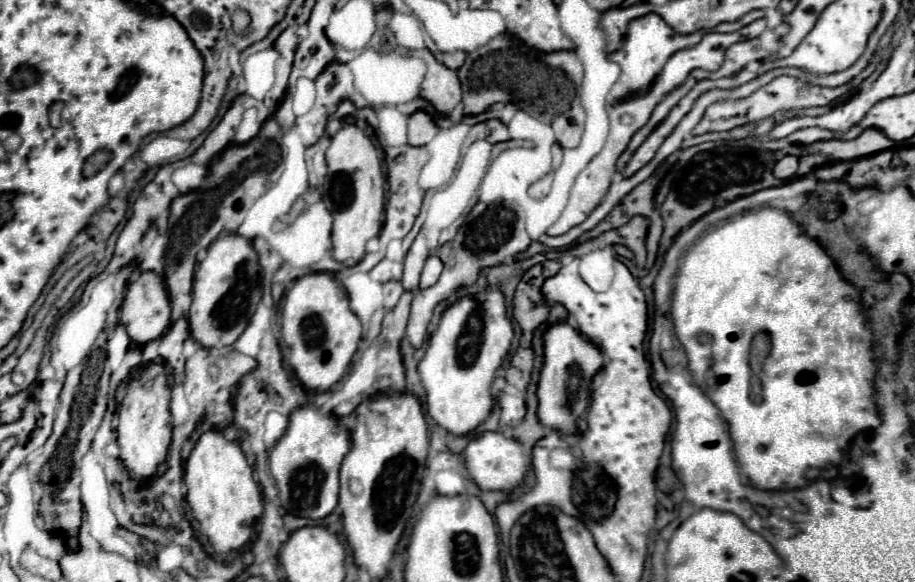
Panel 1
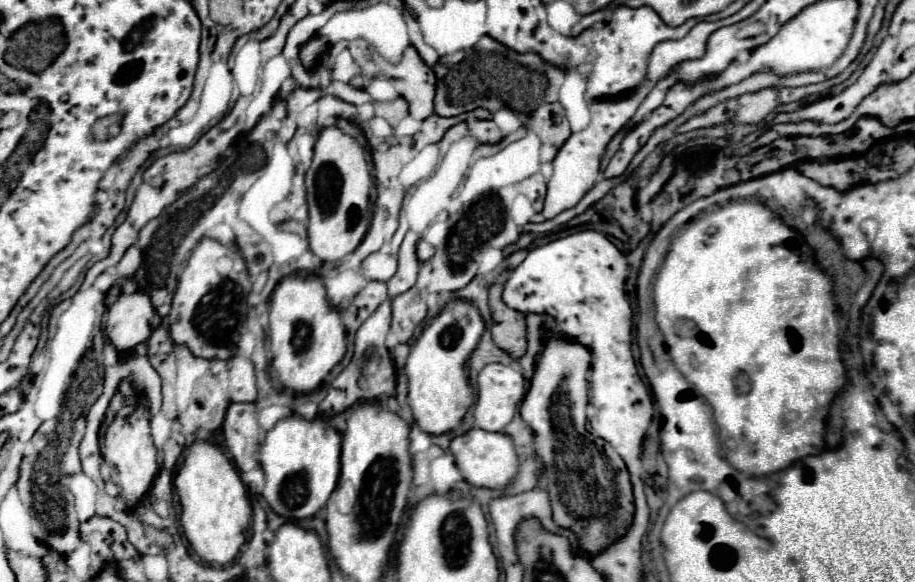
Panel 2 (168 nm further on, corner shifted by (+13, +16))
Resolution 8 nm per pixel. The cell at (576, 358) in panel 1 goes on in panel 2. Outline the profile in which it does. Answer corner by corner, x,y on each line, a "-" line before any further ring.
548,340
536,362
532,386
520,406
520,416
534,432
536,456
542,460
542,472
548,480
546,490
550,494
554,522
558,528
576,534
582,552
596,556
630,530
634,520
634,494
624,460
610,444
590,436
586,430
588,368
588,348
570,340

